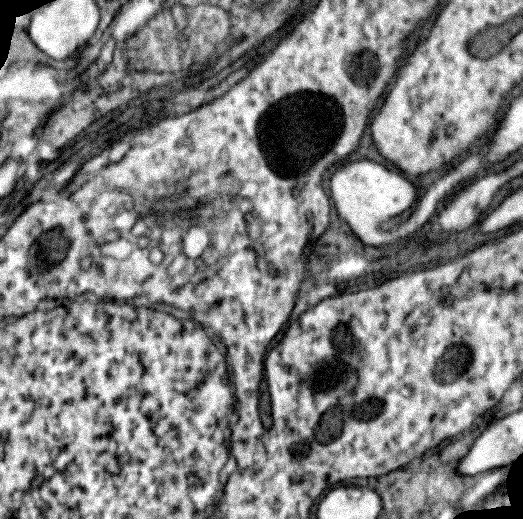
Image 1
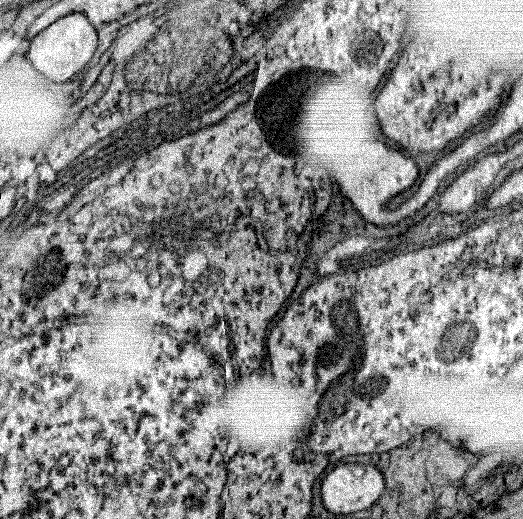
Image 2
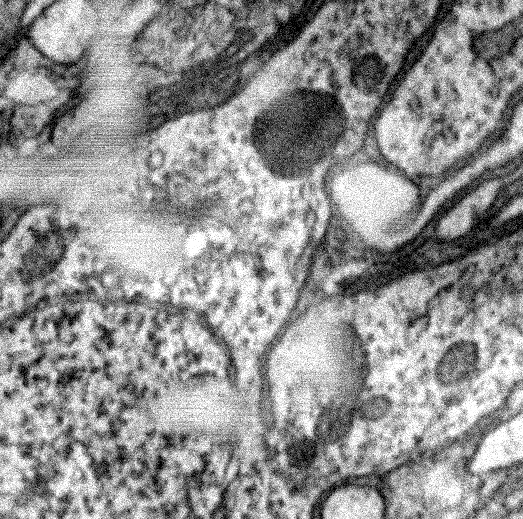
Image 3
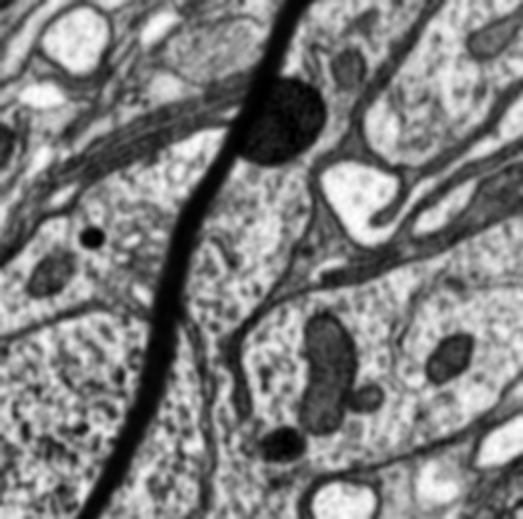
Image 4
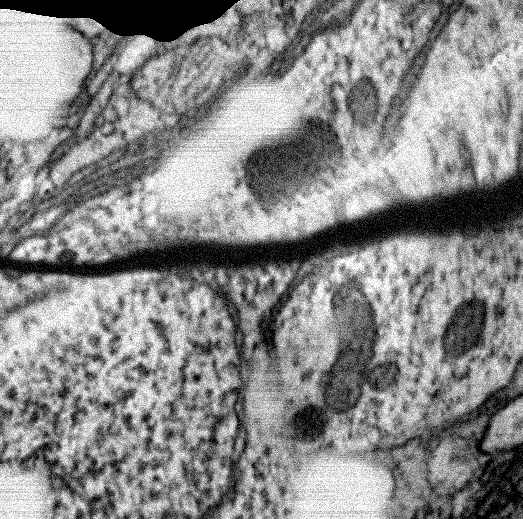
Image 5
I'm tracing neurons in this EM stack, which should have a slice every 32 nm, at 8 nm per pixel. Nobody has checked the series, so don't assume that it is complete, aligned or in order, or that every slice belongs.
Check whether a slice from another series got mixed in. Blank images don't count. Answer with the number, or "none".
none

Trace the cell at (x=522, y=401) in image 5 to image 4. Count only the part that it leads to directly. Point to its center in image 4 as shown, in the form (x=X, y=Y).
(x=507, y=442)

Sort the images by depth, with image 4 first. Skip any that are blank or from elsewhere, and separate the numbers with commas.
4, 5, 3, 2, 1

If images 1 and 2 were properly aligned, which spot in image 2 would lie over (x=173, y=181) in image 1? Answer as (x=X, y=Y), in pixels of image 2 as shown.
(x=171, y=203)

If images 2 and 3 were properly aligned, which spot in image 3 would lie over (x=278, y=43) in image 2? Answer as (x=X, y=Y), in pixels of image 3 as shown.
(x=276, y=65)

